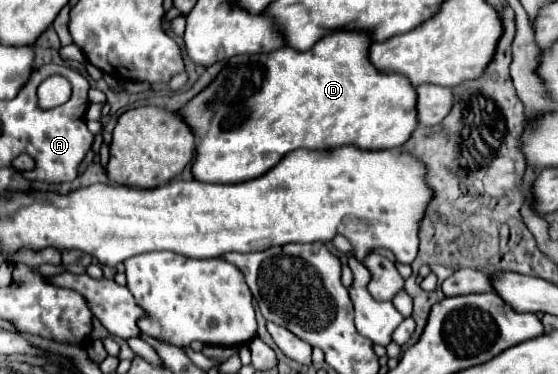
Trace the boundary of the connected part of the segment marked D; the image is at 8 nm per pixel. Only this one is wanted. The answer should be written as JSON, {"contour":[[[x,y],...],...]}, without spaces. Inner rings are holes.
{"contour":[[[336,30],[328,36],[324,36],[320,42],[314,44],[312,50],[308,52],[298,52],[290,46],[284,46],[282,50],[276,50],[274,54],[252,54],[252,56],[238,56],[238,58],[230,58],[228,64],[222,68],[222,72],[216,76],[216,80],[204,88],[196,98],[192,98],[188,102],[188,106],[182,110],[184,120],[192,126],[192,130],[196,132],[198,138],[198,146],[196,146],[196,162],[192,166],[192,174],[196,180],[202,182],[218,182],[218,184],[236,184],[236,182],[246,182],[252,178],[258,178],[262,174],[266,174],[270,168],[274,168],[284,154],[296,150],[296,148],[308,148],[308,150],[322,150],[322,148],[334,148],[340,144],[356,144],[364,150],[382,150],[382,148],[400,148],[416,130],[418,126],[418,116],[416,116],[416,88],[410,84],[410,80],[398,72],[382,72],[378,70],[370,58],[368,58],[368,50],[370,50],[372,38],[370,34],[362,32],[362,30]]]}

